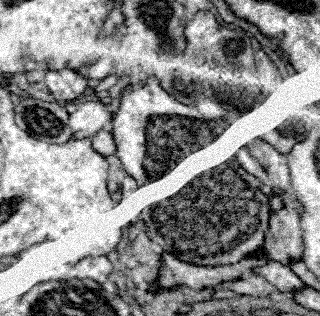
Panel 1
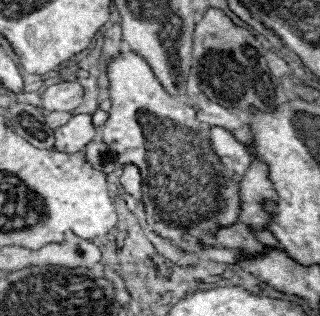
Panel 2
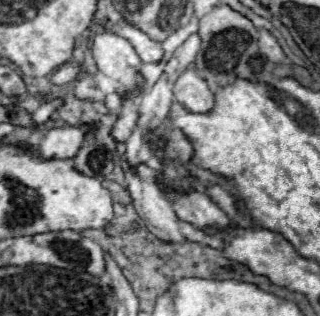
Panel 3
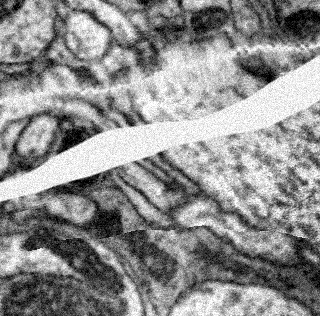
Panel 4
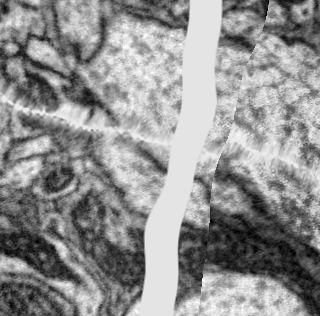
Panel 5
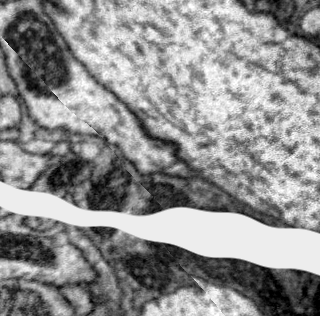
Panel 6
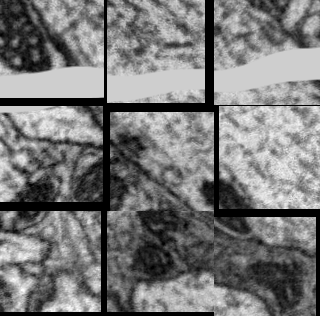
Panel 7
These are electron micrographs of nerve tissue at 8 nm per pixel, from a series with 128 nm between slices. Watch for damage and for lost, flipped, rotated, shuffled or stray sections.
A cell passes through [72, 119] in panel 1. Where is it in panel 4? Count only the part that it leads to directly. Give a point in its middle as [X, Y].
[35, 144]

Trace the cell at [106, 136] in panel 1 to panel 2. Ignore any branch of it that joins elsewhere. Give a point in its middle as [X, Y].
[101, 159]

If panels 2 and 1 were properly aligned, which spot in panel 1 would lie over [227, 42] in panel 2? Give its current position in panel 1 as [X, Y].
[219, 38]

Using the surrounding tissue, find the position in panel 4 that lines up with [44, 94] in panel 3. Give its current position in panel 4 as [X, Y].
[21, 84]

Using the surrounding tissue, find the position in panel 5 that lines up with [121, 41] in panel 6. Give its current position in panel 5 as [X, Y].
[108, 68]

